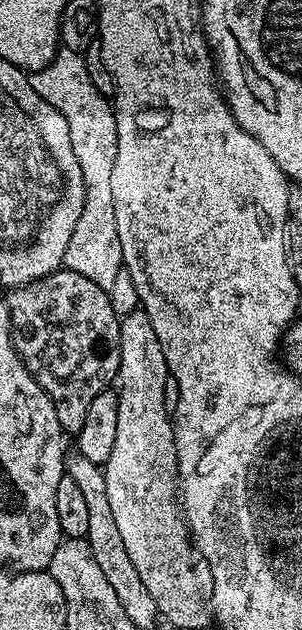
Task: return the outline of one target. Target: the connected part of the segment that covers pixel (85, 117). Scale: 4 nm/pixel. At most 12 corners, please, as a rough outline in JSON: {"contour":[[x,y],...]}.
{"contour":[[58,48],[31,87],[67,119],[85,202],[64,268],[122,276],[111,170],[119,135],[85,58]]}

